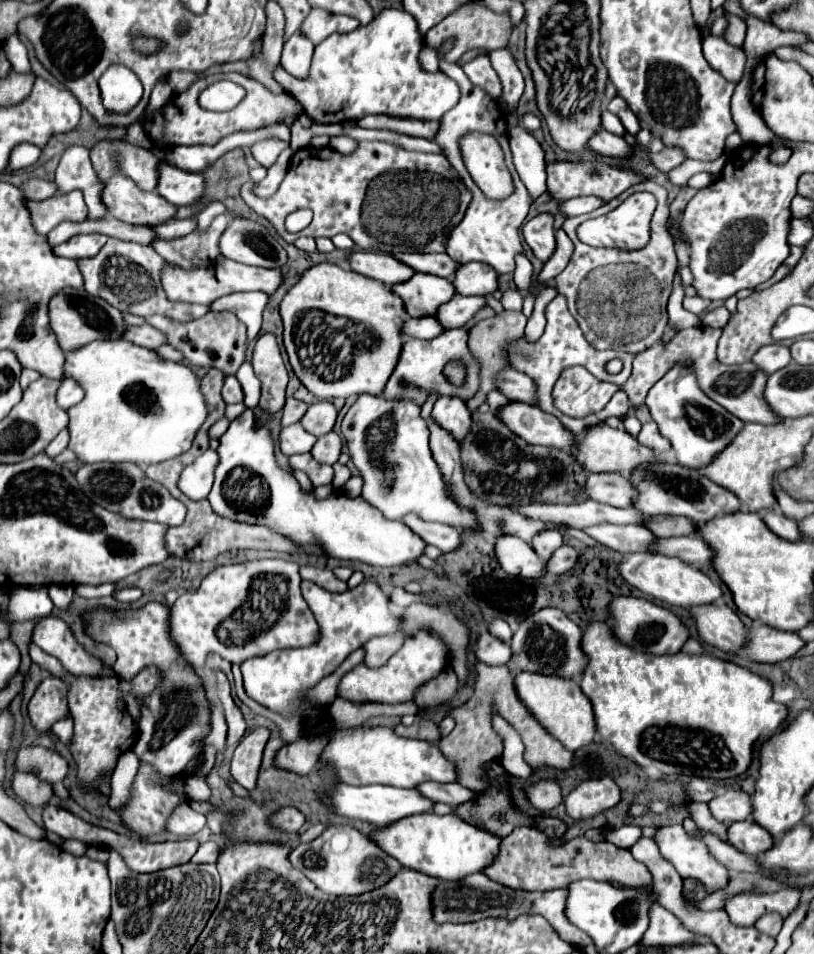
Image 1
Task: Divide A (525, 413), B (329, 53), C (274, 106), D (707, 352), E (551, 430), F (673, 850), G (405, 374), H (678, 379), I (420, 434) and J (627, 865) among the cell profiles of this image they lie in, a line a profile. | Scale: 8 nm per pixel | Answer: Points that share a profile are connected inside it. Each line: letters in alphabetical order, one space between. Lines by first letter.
A E
B
C
D
F
G
H
I
J

